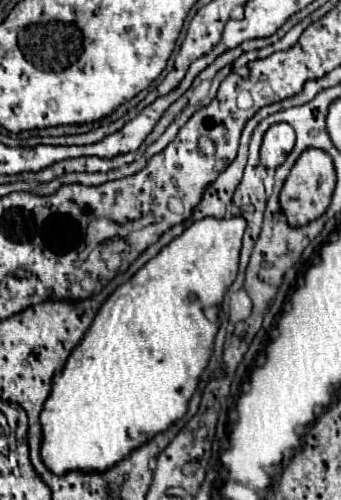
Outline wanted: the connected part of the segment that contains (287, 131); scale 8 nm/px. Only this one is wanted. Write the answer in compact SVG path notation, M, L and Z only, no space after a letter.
M275 123L267 129L261 145L261 163L269 169L277 169L295 145L295 131L289 123Z

